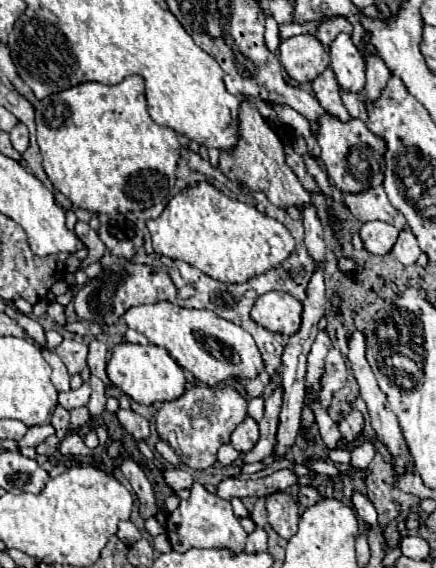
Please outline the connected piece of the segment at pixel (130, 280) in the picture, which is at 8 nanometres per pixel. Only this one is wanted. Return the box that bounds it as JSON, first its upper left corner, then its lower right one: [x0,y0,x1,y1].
[73,259,177,325]

